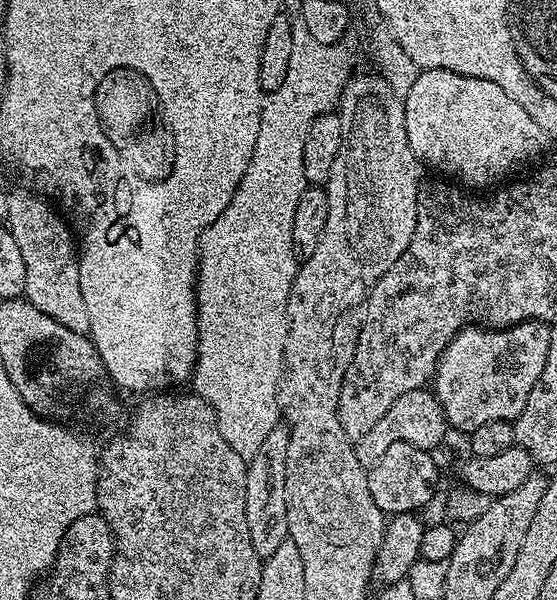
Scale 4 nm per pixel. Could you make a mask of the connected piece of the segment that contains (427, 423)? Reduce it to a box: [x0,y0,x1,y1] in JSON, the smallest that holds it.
[354,390,446,469]

